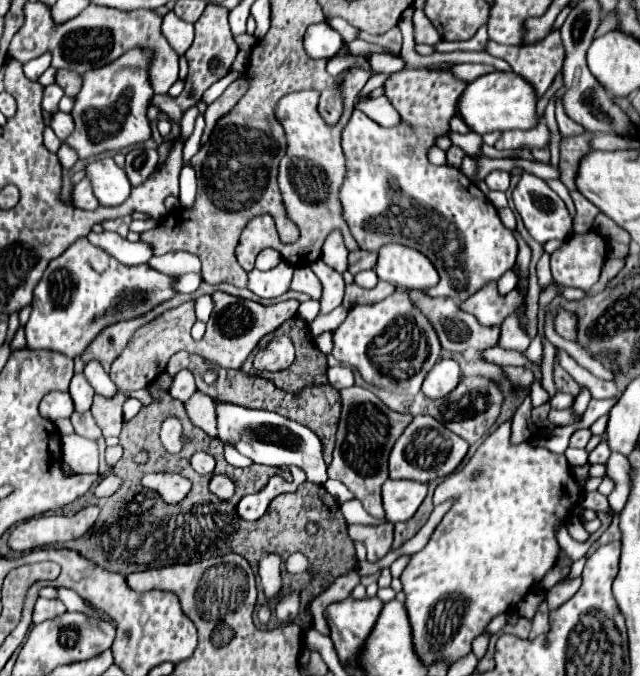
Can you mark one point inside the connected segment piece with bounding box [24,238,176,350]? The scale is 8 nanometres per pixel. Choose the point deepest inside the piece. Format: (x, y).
(85, 289)

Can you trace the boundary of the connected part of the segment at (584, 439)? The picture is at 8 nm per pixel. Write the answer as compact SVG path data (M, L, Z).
M578 430L570 438L570 446L572 448L586 448L586 444L588 444L590 438L592 438L592 432L590 430Z

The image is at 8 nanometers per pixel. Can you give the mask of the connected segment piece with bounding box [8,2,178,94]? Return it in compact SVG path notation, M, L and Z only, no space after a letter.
M28 2L24 8L26 20L24 26L16 32L16 36L10 42L8 56L18 58L22 64L26 64L32 58L38 58L42 52L52 52L52 68L60 70L74 70L78 74L88 72L92 68L100 68L110 64L110 60L116 60L122 56L122 52L140 46L154 50L154 60L150 64L150 84L156 94L166 94L170 86L178 80L178 54L164 38L160 24L162 16L154 10L138 10L138 12L114 12L110 8L84 8L76 18L68 20L66 24L54 26L50 20L50 8L46 8L42 2Z

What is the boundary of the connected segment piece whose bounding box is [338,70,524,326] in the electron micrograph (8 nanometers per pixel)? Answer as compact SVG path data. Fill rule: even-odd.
M402 70L388 76L388 80L384 82L384 96L394 104L402 122L394 128L382 128L376 122L368 120L358 110L350 116L342 132L346 176L340 186L338 200L342 204L342 218L346 220L350 234L354 236L354 240L358 242L362 250L378 252L382 244L398 242L422 252L424 256L430 258L430 262L440 274L440 282L432 288L422 290L424 294L452 298L460 304L464 312L474 314L478 322L482 322L484 326L500 326L502 320L512 312L520 312L524 316L524 300L520 298L516 290L512 290L508 296L498 296L496 284L490 284L490 282L498 282L502 274L514 266L514 260L518 254L514 234L508 228L504 228L492 202L459 168L434 166L428 162L430 146L436 144L438 136L448 136L450 132L450 118L454 116L452 108L458 96L464 92L464 88L466 88L466 82L458 80L452 72Z

